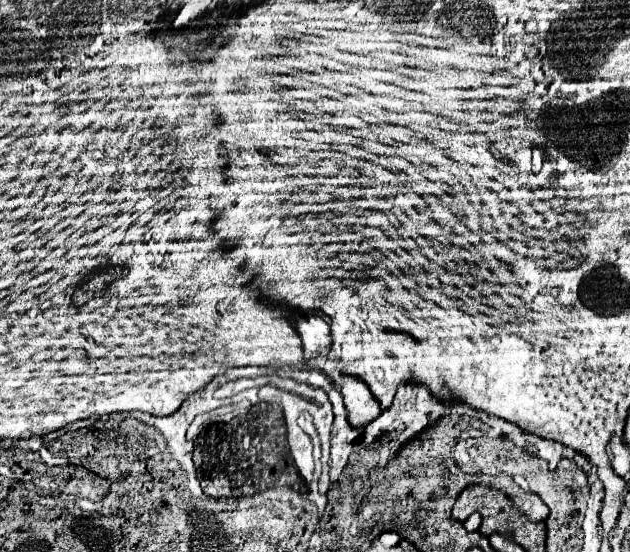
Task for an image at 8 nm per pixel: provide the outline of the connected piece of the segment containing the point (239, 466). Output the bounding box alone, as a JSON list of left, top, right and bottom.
[193,403,307,497]

